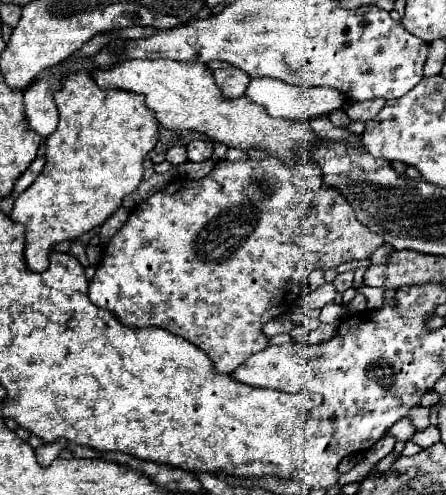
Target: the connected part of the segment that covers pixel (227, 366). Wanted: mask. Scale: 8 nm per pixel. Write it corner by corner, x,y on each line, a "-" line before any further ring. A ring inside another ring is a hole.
296,151
296,163
298,163
296,167
288,167
288,165
280,163
280,159
276,159
274,155
266,155
260,161
258,159
242,159
242,161
226,161
224,159
224,161
218,161
216,167
202,179
192,181
192,179
178,177
166,189
156,191
154,195
150,195
146,201
142,201
130,213
128,221
118,229
118,233
106,245
104,259
98,265
96,275
90,281
90,289
88,289
88,295
90,295
92,303
110,309
124,325
130,325
130,327
158,325
158,327
162,327
162,329
166,329
174,335
180,335
186,341
190,341
192,345
196,345
198,349
202,349
212,359
214,369
218,373
232,373
248,357
252,357
254,353
268,347
268,337
262,333
262,325
266,321
274,319
276,315
282,315
290,309
290,303
286,299
286,295
290,291
290,285
302,283
304,279
308,279
308,275
314,269
324,269
326,271
326,269
336,269
340,263
350,261
350,259
366,259
366,257
372,255
372,251
376,251
380,245
384,245
384,239
380,239
380,235
368,231
368,227
364,227
356,219
356,215
354,215
350,203
344,199
344,195
340,195
334,187
326,187
322,183
320,167
306,153

